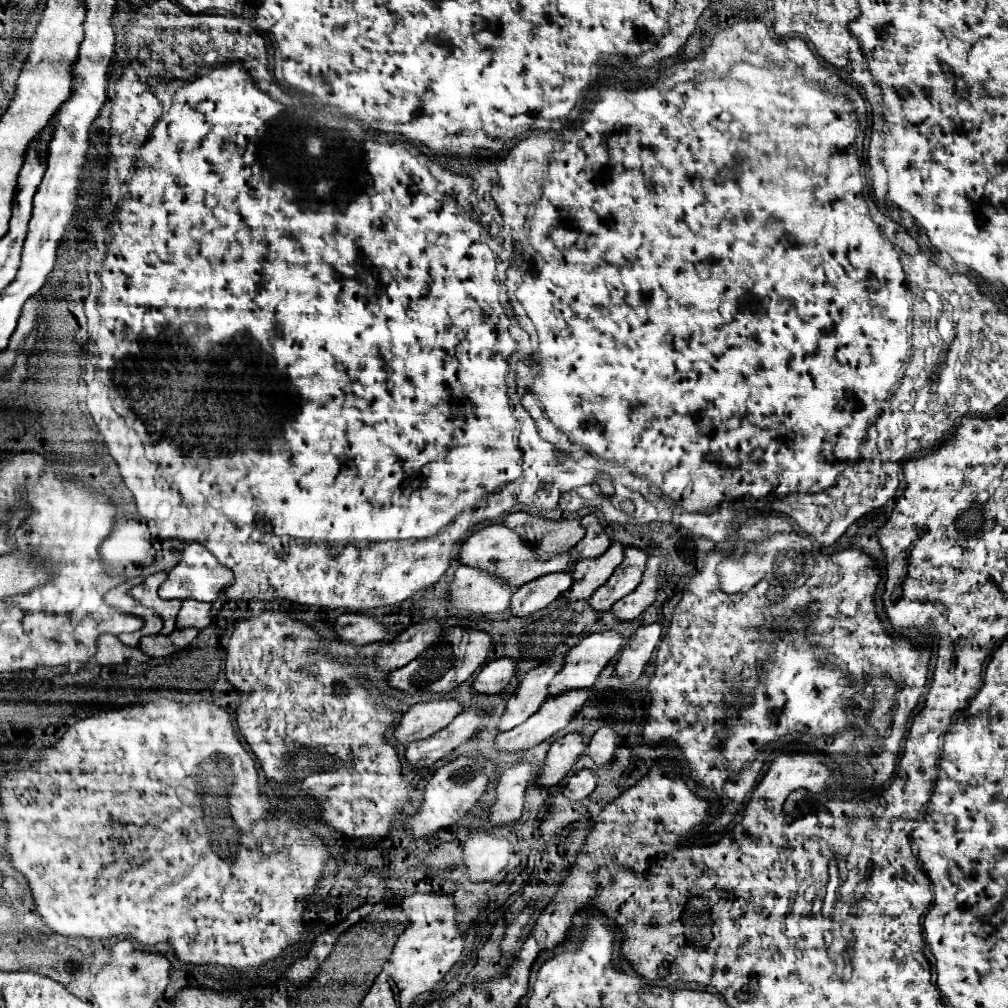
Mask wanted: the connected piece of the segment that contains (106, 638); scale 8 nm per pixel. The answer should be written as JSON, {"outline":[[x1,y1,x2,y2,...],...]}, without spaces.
{"outline":[[104,634,98,640,98,652,94,660,100,666,120,666,130,658,130,646,126,646,118,636,114,634]]}

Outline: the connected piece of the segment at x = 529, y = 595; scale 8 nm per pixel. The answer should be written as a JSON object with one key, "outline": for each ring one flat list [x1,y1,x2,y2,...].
{"outline":[[554,572,544,574,524,586,520,586,512,600,510,600,510,612,512,616,530,616,542,608,546,608,550,602,554,602,566,588,572,586,572,574,570,572]]}

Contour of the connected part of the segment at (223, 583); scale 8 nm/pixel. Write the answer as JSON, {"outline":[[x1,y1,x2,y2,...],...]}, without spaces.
{"outline":[[192,542,184,548,182,560,168,572,168,580,160,586,160,596,162,598,196,598,202,602,214,602,220,592,224,592,228,586,234,584,234,574,232,570,224,568,208,548,204,548,198,542]]}

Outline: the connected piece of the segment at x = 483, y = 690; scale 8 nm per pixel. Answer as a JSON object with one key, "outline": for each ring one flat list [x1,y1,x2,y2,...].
{"outline":[[498,658,488,662,480,674,472,680,472,692,476,694,500,694,510,684,510,678,516,674,518,664,512,658]]}

